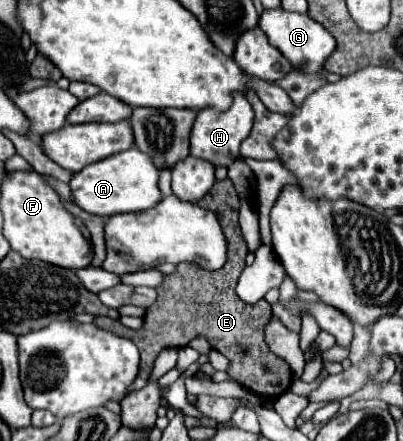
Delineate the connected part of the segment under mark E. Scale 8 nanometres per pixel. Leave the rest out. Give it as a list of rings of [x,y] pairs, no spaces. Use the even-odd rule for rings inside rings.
[[[230,179],[216,181],[214,187],[210,189],[210,193],[198,205],[216,213],[216,217],[222,225],[222,231],[224,231],[224,237],[228,243],[226,267],[222,267],[218,271],[206,271],[206,269],[198,267],[196,263],[180,263],[176,273],[166,275],[164,283],[156,289],[158,303],[154,303],[146,309],[144,327],[138,331],[132,331],[132,329],[124,327],[120,321],[114,321],[108,317],[96,317],[94,323],[106,331],[112,331],[120,337],[130,339],[140,349],[140,355],[142,355],[140,373],[138,373],[136,381],[132,383],[132,391],[142,389],[146,385],[146,379],[150,377],[154,361],[164,347],[184,347],[194,337],[202,335],[216,351],[220,351],[222,355],[226,355],[230,359],[228,375],[234,381],[238,381],[246,389],[254,391],[256,395],[262,395],[264,399],[274,401],[284,391],[288,391],[288,387],[292,383],[292,373],[290,373],[288,363],[282,357],[274,355],[264,341],[264,327],[270,323],[270,317],[272,317],[270,303],[248,305],[248,303],[242,303],[242,299],[238,299],[238,295],[234,291],[236,281],[244,269],[244,259],[246,259],[248,249],[246,249],[246,243],[240,233],[240,225],[238,225],[240,203],[238,203],[238,195],[234,191],[232,181]]]

